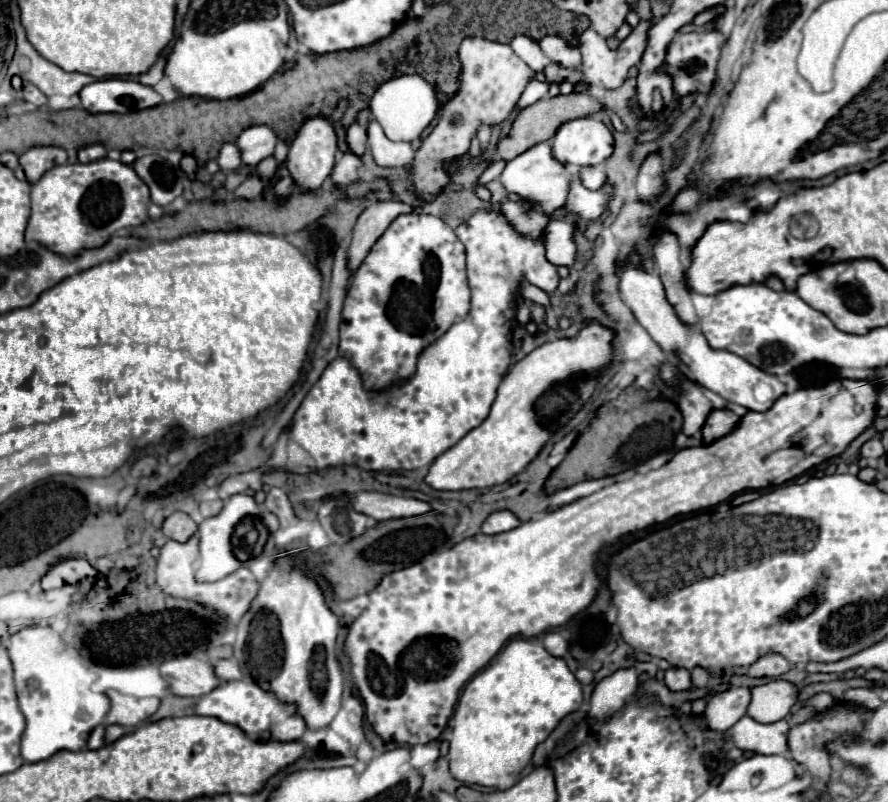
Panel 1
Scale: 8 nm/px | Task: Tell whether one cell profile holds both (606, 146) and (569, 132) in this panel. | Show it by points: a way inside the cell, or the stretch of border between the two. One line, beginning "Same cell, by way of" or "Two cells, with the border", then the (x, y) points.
Same cell, by way of (588, 144)

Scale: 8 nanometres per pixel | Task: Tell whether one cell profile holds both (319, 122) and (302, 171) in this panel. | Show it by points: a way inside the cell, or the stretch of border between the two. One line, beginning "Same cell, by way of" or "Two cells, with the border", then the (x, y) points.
Same cell, by way of (307, 140)

